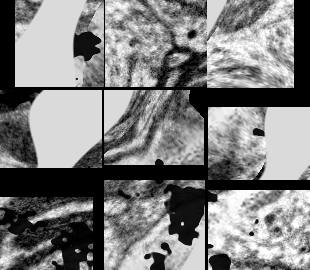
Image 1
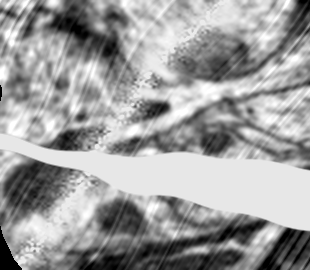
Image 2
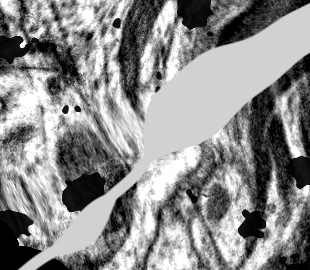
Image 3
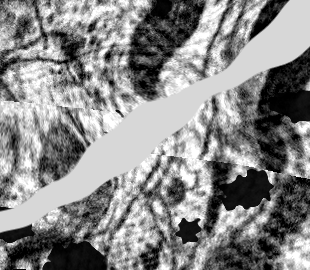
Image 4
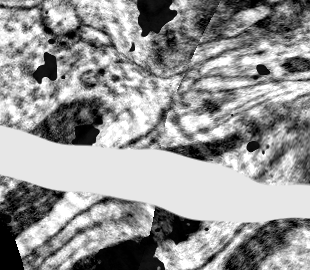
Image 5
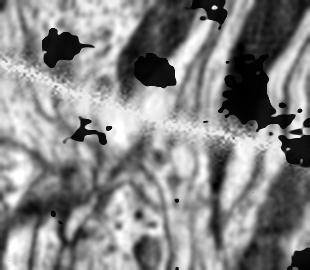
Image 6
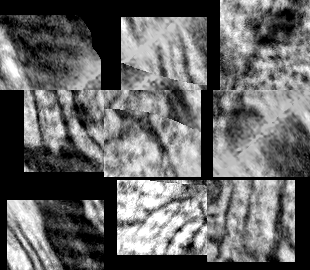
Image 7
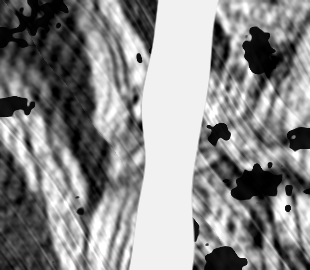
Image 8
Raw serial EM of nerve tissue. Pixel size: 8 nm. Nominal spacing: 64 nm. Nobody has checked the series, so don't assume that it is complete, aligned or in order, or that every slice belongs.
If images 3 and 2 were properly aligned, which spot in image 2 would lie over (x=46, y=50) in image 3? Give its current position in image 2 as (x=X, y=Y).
(x=66, y=13)

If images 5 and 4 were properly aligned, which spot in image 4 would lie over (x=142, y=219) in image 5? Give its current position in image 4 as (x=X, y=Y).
(x=230, y=137)

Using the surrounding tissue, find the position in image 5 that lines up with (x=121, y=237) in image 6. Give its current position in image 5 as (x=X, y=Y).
(x=274, y=47)

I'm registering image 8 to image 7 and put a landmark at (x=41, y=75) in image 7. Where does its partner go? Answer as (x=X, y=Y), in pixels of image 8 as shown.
(x=32, y=229)

